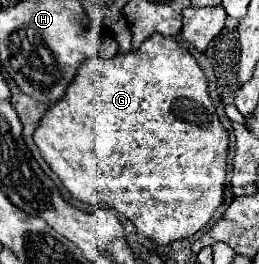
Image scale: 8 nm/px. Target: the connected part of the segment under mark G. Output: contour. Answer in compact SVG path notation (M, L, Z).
M126 19L112 23L110 31L122 53L112 59L92 57L80 65L64 97L50 105L40 119L34 143L74 199L114 209L130 219L138 233L158 245L168 245L176 239L192 237L206 227L222 203L228 133L218 121L208 97L202 69L174 37L154 33L140 49L132 51L132 35Z

